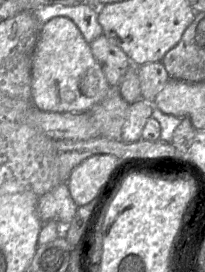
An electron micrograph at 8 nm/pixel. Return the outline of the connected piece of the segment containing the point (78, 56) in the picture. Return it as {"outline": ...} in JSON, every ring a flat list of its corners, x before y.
{"outline":[[57,16,41,26,32,57,32,105,41,111,88,112,108,94,109,85,90,44,68,17]]}

